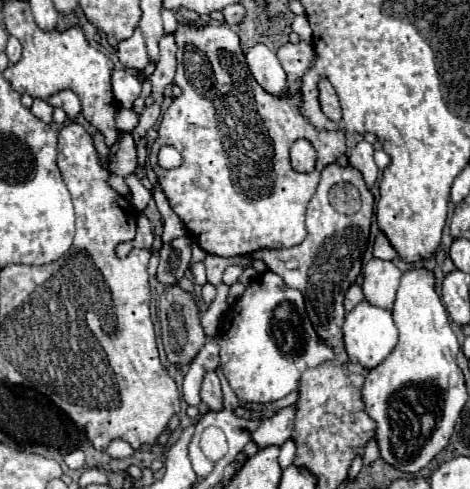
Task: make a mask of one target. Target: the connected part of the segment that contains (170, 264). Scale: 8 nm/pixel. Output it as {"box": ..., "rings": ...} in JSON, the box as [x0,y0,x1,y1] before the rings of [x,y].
{"box":[156,236,192,286],"rings":[[[188,236],[176,238],[170,244],[164,244],[160,250],[160,264],[156,278],[166,286],[176,286],[184,278],[192,258],[192,240]]]}

